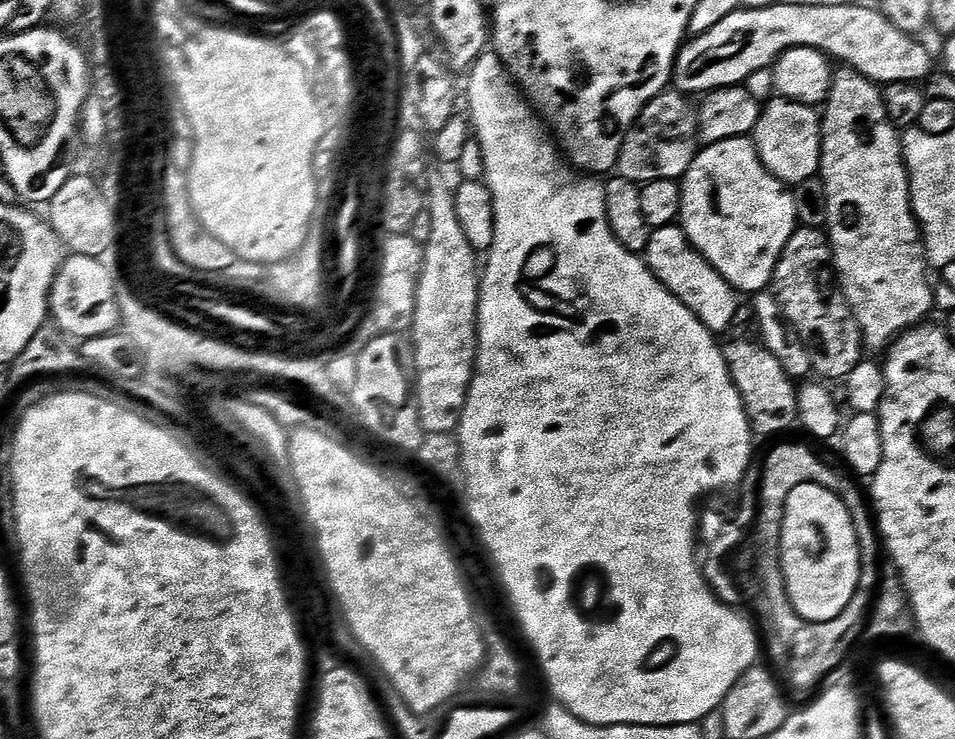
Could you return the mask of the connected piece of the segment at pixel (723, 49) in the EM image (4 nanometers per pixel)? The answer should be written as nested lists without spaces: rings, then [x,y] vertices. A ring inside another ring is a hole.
[[[782,2],[778,6],[765,8],[740,7],[730,18],[722,18],[718,26],[706,30],[706,34],[693,36],[681,47],[676,56],[674,69],[675,91],[685,94],[700,92],[707,94],[719,88],[735,88],[755,74],[757,70],[772,68],[776,60],[788,48],[817,48],[825,56],[841,65],[855,70],[877,86],[894,82],[924,82],[934,72],[932,56],[928,48],[915,36],[907,36],[898,26],[894,26],[881,12],[863,9],[862,6],[816,6],[790,5]]]

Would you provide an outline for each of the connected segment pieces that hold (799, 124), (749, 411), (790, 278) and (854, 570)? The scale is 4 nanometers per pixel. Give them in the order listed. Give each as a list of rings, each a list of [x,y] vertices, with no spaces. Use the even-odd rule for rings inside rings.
[[[773,98],[761,107],[751,139],[764,165],[785,184],[795,186],[819,173],[821,135],[822,116],[813,105]]]
[[[737,307],[735,325],[728,329],[726,336],[732,340],[723,341],[724,357],[753,433],[757,437],[776,436],[786,431],[791,424],[795,425],[798,420],[797,385],[786,374],[782,362],[778,362],[778,358],[774,358],[774,354],[770,354],[770,350],[766,350],[766,346],[757,339],[751,307]]]
[[[801,227],[790,242],[786,242],[786,250],[782,250],[772,275],[770,291],[794,335],[806,346],[813,373],[817,377],[825,376],[820,377],[825,381],[843,381],[862,359],[860,327],[840,293],[832,262],[832,245],[821,229]]]
[[[816,484],[800,485],[785,500],[785,520],[781,532],[781,562],[786,590],[799,616],[810,622],[830,622],[846,610],[860,582],[860,547],[850,510],[839,495]]]

